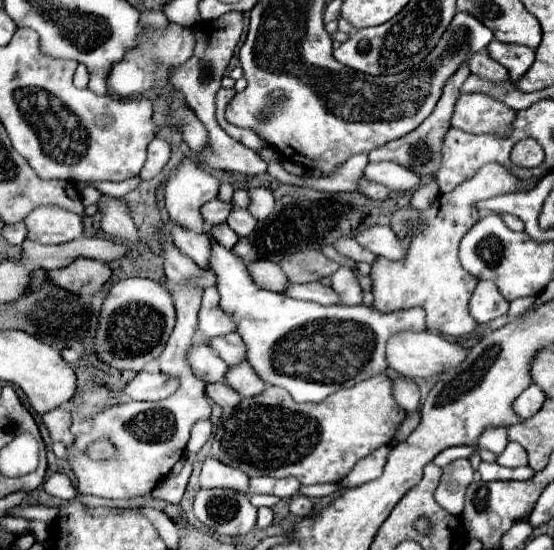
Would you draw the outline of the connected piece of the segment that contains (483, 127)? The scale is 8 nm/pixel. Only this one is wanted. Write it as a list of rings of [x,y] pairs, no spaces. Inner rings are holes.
[[[480,92],[462,94],[456,102],[452,126],[470,134],[500,134],[506,136],[516,112],[504,112],[504,104]]]

